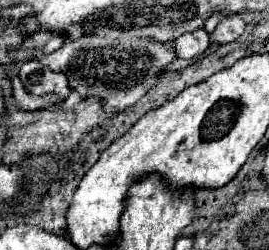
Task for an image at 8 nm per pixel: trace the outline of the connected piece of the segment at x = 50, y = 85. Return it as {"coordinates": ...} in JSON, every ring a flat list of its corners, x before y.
{"coordinates":[[40,61,22,63,18,75,20,75,20,81,24,83,24,87,34,95,44,95,44,93,56,93,60,97,70,95,70,85,68,85,66,73,62,73,62,71,56,73,56,71,44,69]]}

